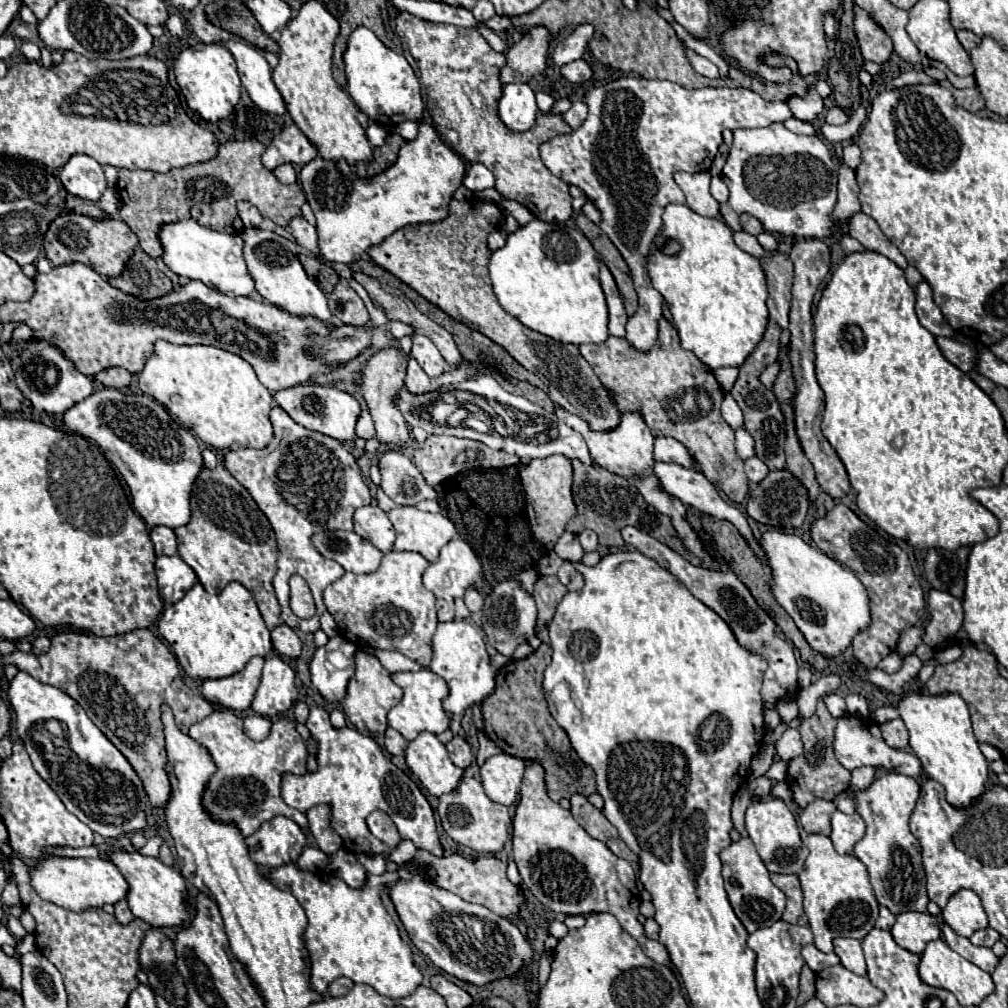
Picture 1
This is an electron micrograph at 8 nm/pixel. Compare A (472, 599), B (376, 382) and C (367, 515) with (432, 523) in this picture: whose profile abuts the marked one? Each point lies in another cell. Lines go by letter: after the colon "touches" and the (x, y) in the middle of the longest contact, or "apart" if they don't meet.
A: apart
B: apart
C: touches (394, 530)

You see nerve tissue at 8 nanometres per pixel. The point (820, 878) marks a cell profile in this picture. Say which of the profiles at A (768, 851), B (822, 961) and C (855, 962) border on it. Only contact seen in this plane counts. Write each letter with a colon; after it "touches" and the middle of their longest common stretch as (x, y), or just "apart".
A: touches (807, 857)
B: touches (822, 951)
C: touches (843, 937)

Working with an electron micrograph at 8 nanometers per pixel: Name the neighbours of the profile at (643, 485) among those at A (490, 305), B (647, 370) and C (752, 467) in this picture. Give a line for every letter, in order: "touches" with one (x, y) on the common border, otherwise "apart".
A: touches (586, 421)
B: touches (643, 418)
C: apart

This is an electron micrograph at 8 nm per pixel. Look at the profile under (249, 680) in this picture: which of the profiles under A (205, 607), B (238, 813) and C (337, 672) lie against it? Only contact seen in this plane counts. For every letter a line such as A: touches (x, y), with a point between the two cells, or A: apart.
A: touches (236, 672)
B: touches (232, 711)
C: apart

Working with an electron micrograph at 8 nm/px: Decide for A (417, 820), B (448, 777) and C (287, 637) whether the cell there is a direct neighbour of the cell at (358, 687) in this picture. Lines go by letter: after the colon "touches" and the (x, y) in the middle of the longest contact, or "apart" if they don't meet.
A: touches (362, 732)
B: apart
C: apart

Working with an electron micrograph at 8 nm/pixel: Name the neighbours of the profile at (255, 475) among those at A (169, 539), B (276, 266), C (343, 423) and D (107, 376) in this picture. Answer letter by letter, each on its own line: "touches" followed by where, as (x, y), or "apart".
A: apart
B: apart
C: touches (307, 427)
D: apart

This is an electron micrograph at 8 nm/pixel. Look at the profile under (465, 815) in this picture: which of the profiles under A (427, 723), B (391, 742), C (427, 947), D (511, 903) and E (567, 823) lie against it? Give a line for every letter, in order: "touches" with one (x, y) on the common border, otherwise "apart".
A: apart
B: apart
C: apart
D: touches (487, 854)
E: touches (511, 826)

